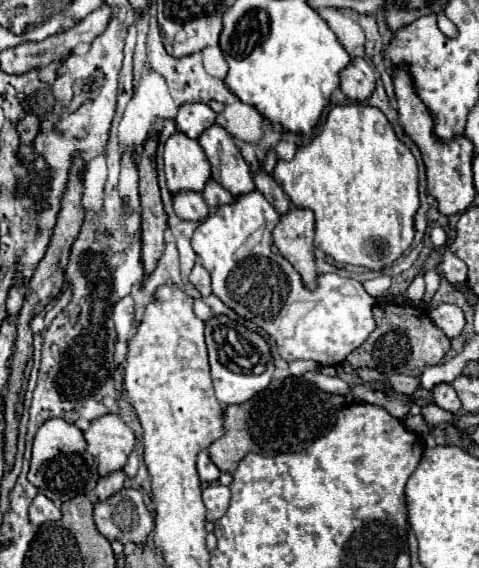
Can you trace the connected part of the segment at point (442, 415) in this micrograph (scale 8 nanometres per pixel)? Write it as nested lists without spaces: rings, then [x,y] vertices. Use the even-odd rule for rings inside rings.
[[[429,405],[429,407],[423,407],[423,421],[425,421],[425,425],[427,425],[429,429],[433,429],[433,427],[445,423],[445,421],[455,423],[455,417],[449,415],[447,411],[439,409],[437,405]]]

